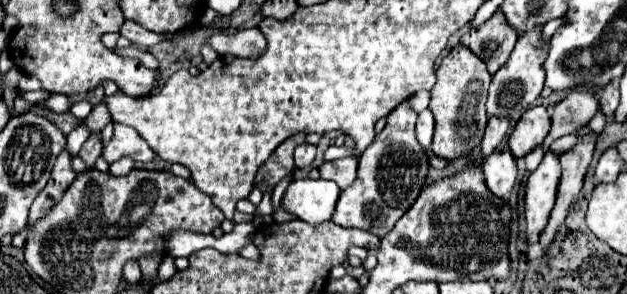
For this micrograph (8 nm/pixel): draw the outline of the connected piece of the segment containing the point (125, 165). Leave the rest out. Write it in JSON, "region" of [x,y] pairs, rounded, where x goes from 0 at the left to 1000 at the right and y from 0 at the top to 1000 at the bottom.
{"region":[[[195,537],[191,551],[185,551],[185,558],[175,565],[175,585],[179,585],[182,599],[198,599],[198,592],[204,592],[211,571],[214,571],[214,544],[211,544],[211,537]]]}

